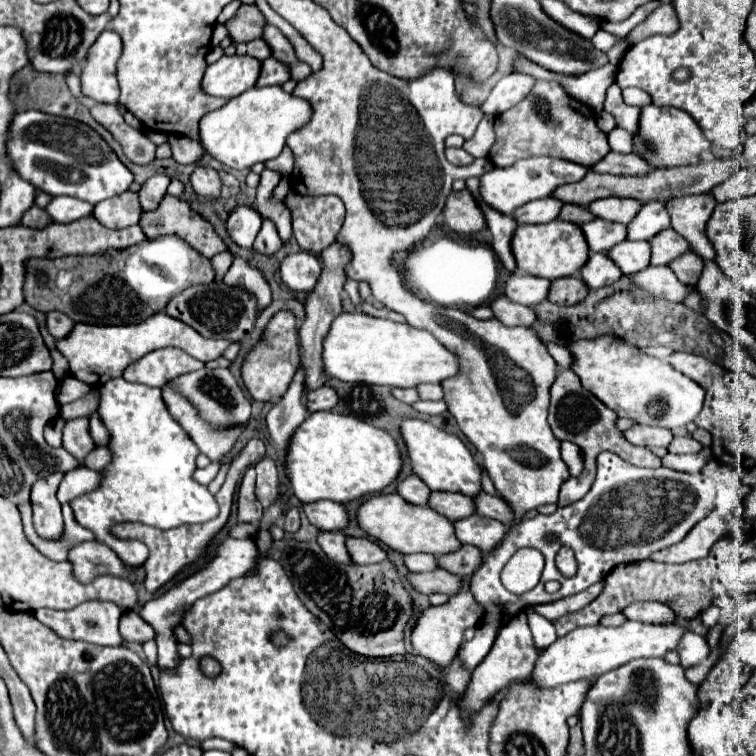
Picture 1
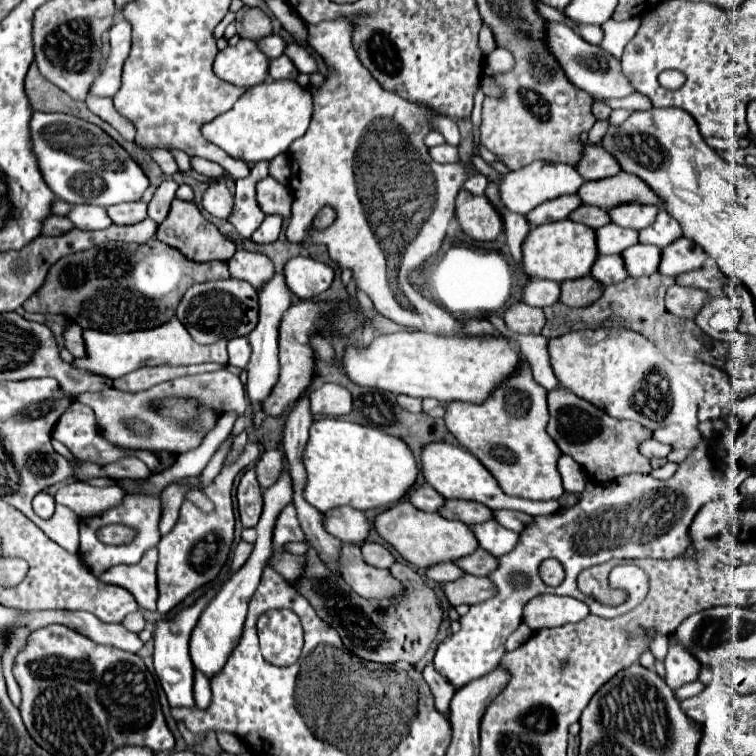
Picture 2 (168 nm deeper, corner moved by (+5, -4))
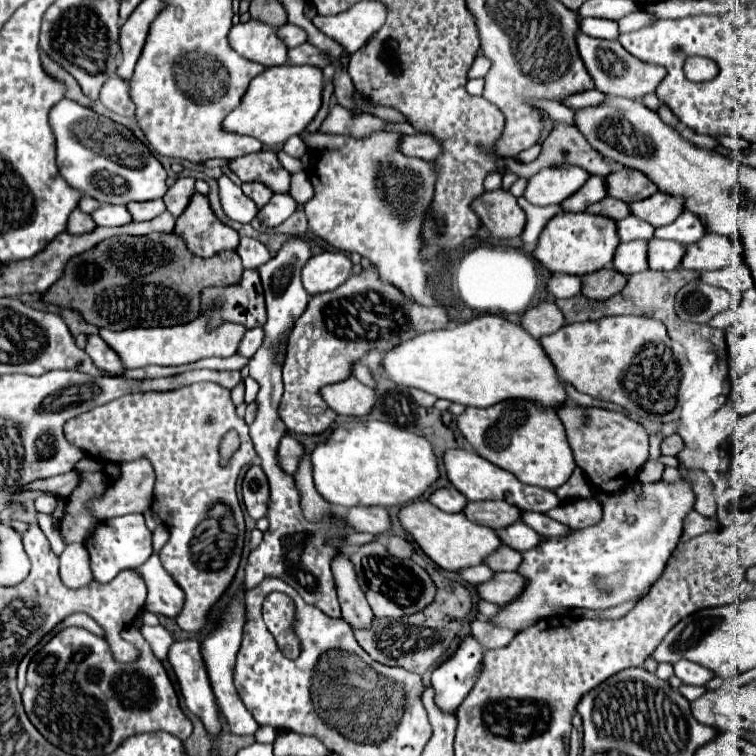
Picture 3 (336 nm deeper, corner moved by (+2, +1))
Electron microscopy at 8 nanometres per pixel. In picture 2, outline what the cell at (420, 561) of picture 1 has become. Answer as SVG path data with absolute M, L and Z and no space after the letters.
M437 564L435 568L427 568L425 576L429 580L437 580L437 582L453 582L453 580L459 580L461 576L465 576L465 572L457 564Z

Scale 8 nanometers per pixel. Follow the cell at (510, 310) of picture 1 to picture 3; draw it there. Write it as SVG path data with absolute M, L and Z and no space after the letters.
M548 301L530 307L520 319L520 327L528 331L534 339L540 339L542 335L550 335L558 331L562 325L564 325L564 315L554 303Z

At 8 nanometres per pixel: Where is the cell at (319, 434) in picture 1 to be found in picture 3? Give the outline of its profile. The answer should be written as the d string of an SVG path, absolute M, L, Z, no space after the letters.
M344 421L312 451L314 485L332 505L404 505L418 499L436 479L438 465L432 445L410 431L384 421Z

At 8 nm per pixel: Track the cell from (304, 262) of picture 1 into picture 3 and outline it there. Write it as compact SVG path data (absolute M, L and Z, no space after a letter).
M334 251L334 253L318 253L306 261L302 267L302 285L310 295L334 291L342 285L352 273L352 263L348 255Z

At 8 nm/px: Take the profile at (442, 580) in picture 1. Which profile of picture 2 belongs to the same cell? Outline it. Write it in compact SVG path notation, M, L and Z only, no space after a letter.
M463 576L463 580L451 582L451 584L443 584L443 592L449 598L449 602L453 606L459 604L479 604L483 600L489 600L491 596L495 596L495 586L489 578L477 578L477 576Z

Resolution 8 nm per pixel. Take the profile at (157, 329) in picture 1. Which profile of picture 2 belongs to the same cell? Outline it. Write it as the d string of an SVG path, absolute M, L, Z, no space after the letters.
M173 318L171 322L159 328L127 332L127 334L107 334L97 330L85 330L83 338L87 344L87 356L83 360L75 360L73 364L77 368L87 368L89 372L99 372L111 380L121 378L143 366L187 366L187 364L201 364L201 362L227 364L227 340L201 346L191 338L187 328L177 318Z

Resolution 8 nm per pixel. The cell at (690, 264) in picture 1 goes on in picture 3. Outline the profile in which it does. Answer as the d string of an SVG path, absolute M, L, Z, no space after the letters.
M740 263L736 267L730 265L724 269L716 269L716 271L704 271L704 273L700 273L700 281L714 285L714 287L724 287L730 293L744 293L754 287L750 269L744 263Z

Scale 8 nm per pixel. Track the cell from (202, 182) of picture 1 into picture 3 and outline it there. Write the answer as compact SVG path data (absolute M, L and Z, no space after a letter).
M222 175L218 179L218 187L220 187L220 203L224 213L238 223L250 223L256 215L258 209L254 205L252 199L248 199L242 189L238 185L234 185L226 175Z

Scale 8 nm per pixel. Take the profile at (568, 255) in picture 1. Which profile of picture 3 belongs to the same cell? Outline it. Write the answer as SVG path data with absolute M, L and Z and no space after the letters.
M558 213L542 229L542 235L532 255L550 273L586 275L604 269L612 261L618 243L620 241L616 235L616 223L612 219L602 215L590 215L590 213Z

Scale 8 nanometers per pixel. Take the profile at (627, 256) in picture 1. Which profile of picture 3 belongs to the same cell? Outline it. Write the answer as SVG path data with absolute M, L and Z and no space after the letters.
M650 239L648 241L648 265L654 271L672 271L680 265L686 247L674 241Z

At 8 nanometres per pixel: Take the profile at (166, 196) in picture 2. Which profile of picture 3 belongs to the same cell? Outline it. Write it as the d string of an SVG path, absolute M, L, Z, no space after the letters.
M178 177L176 183L162 197L164 203L166 203L166 211L170 211L174 217L180 217L180 213L188 205L192 193L194 193L194 179L190 179L190 177Z

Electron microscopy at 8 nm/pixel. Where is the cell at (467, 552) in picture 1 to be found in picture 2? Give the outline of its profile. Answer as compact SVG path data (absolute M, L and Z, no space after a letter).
M479 548L471 556L465 556L463 560L459 560L457 564L467 574L473 574L473 576L489 576L499 566L499 558L495 558L493 554L489 554L483 548Z

